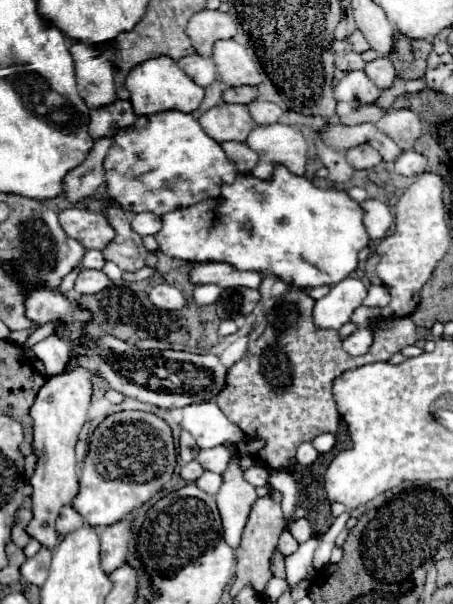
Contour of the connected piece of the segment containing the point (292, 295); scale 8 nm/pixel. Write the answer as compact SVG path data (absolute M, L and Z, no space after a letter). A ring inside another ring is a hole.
M290 286L274 304L272 308L272 322L264 320L250 332L248 352L246 356L236 362L228 370L228 382L224 390L216 396L216 404L222 408L222 412L228 416L230 422L240 426L240 430L248 438L258 438L264 442L264 448L256 454L266 470L290 470L292 474L300 474L302 468L296 460L296 448L302 442L310 442L320 434L336 434L340 426L340 414L336 410L334 398L332 398L332 380L340 376L342 372L368 364L378 360L388 360L392 354L400 352L408 344L416 344L416 332L414 322L408 316L402 318L380 318L372 324L372 346L362 356L350 356L342 348L342 340L338 330L320 330L312 322L312 308L314 298L306 292L306 288L294 288Z

